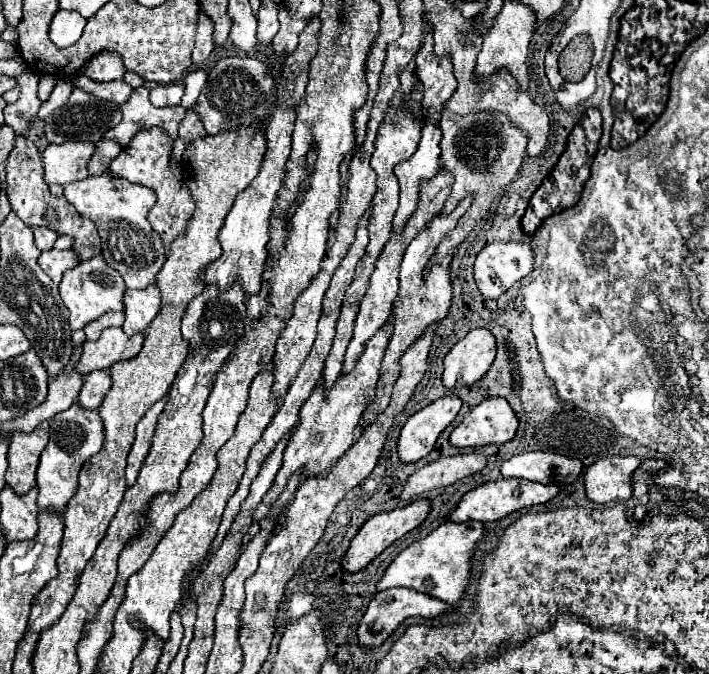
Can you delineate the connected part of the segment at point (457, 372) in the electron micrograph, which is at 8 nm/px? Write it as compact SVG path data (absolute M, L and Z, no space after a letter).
M487 329L469 331L443 361L443 387L459 389L477 383L495 359L495 337Z

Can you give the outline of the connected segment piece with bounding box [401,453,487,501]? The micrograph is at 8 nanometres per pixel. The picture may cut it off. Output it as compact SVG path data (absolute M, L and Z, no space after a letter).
M467 453L467 455L455 455L455 457L439 457L439 461L433 461L429 465L425 465L423 469L415 471L403 491L401 491L401 499L409 501L425 491L431 489L441 489L447 485L457 483L459 479L479 473L485 467L485 455L481 453Z

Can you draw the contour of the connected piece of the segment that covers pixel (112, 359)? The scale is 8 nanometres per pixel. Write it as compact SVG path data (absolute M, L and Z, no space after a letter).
M109 327L101 333L97 341L83 343L83 355L75 369L87 375L95 369L109 369L119 361L133 359L135 355L139 355L143 339L143 333L127 335L121 327Z

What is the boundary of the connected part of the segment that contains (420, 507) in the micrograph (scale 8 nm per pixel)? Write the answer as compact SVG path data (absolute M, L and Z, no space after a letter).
M417 499L405 507L399 507L395 511L389 511L389 513L379 513L379 515L373 515L371 519L367 519L363 523L363 527L357 531L357 535L351 539L351 545L347 549L347 553L343 555L341 559L341 569L347 571L347 573L357 573L361 571L363 567L369 565L369 561L373 561L383 549L387 549L395 539L399 539L401 535L409 533L411 529L419 527L425 517L429 513L429 501L425 499Z

